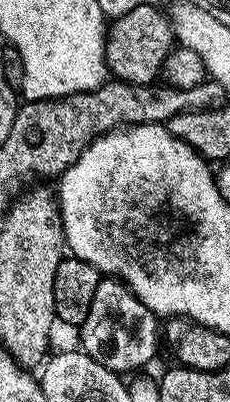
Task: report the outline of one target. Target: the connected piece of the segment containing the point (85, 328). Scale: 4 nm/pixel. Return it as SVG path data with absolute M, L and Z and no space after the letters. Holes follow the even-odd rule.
M111 276L101 277L94 291L94 301L86 320L78 327L79 345L85 354L98 360L107 370L124 376L127 370L136 370L144 366L156 354L156 345L161 345L162 330L157 315L152 313L125 282ZM157 322L157 326L156 326Z

